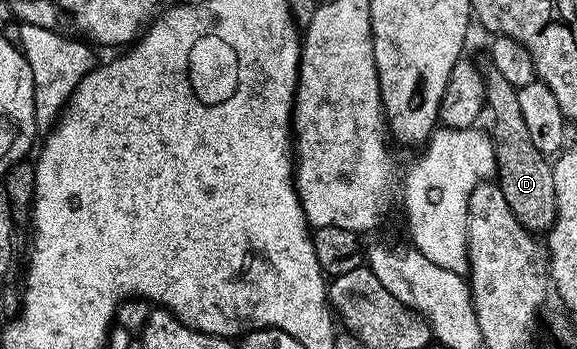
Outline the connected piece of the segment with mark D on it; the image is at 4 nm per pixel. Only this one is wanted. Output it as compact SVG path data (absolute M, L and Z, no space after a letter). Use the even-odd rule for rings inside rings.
M486 61L481 64L482 76L484 77L484 93L486 94L486 105L488 108L488 119L490 115L490 127L488 134L494 143L494 166L496 168L496 182L498 188L504 193L504 201L508 201L508 207L531 233L549 232L554 225L554 219L558 215L556 209L556 185L554 184L554 169L551 160L536 149L532 136L528 134L528 124L524 121L524 113L520 109L520 97L518 88L508 83L507 78L502 77L494 64Z

